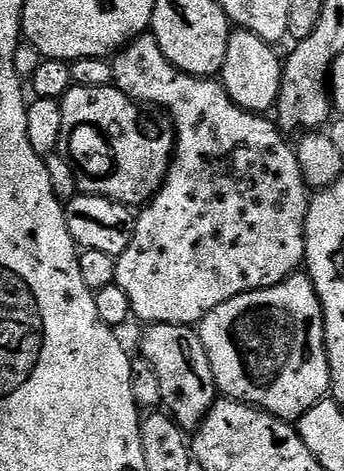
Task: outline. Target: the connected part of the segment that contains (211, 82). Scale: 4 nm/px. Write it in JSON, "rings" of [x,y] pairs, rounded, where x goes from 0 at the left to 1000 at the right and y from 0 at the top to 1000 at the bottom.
{"rings":[[[436,68],[372,89],[355,106],[331,117],[323,132],[328,144],[331,185],[363,204],[401,212],[407,219],[442,217],[465,225],[465,236],[483,238],[497,263],[509,272],[515,299],[509,323],[497,338],[497,352],[485,359],[485,378],[451,410],[451,418],[401,448],[392,467],[387,510],[375,510],[375,527],[337,548],[340,586],[334,605],[375,628],[381,665],[395,677],[407,675],[416,688],[515,688],[517,692],[564,694],[587,684],[619,654],[677,637],[689,628],[724,622],[727,616],[779,616],[785,607],[811,607],[831,590],[843,590],[884,563],[892,529],[887,527],[887,467],[892,465],[892,433],[898,427],[898,397],[881,380],[875,348],[858,329],[858,310],[834,304],[826,278],[814,276],[785,248],[759,242],[730,242],[703,234],[698,225],[654,195],[645,172],[625,166],[567,166],[555,157],[526,153],[491,127],[480,127],[480,110],[456,93],[456,85]]]}

